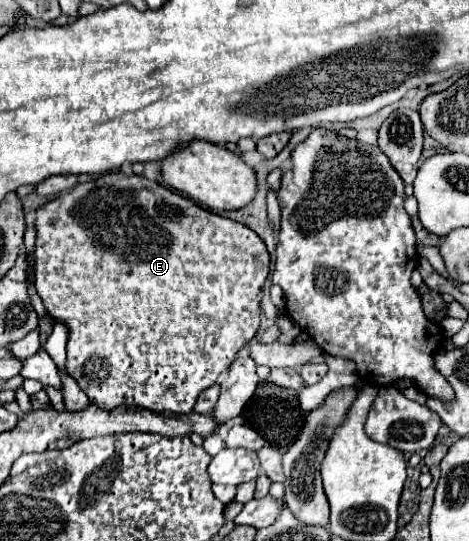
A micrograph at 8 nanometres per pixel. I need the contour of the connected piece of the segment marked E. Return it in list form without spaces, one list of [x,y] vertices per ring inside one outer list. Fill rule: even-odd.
[[[121,170],[105,174],[97,180],[77,184],[71,192],[47,202],[37,210],[37,244],[35,244],[35,288],[43,298],[49,316],[61,318],[69,326],[67,344],[67,372],[77,380],[79,388],[87,394],[89,402],[99,408],[117,408],[121,404],[151,408],[155,412],[191,414],[203,388],[213,386],[219,374],[229,368],[237,350],[245,346],[259,328],[259,292],[269,276],[269,252],[263,240],[247,226],[223,218],[195,204],[193,200],[171,192],[159,182],[151,182],[145,176],[127,176]]]

